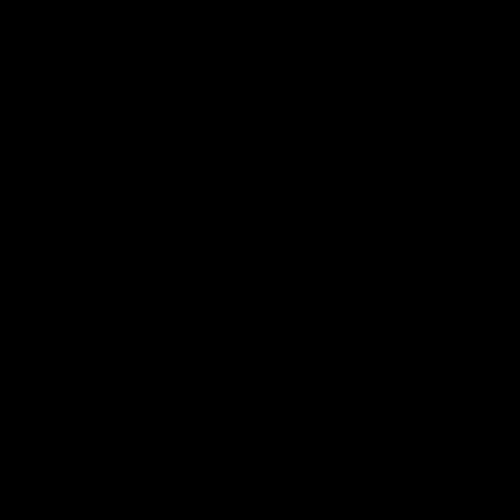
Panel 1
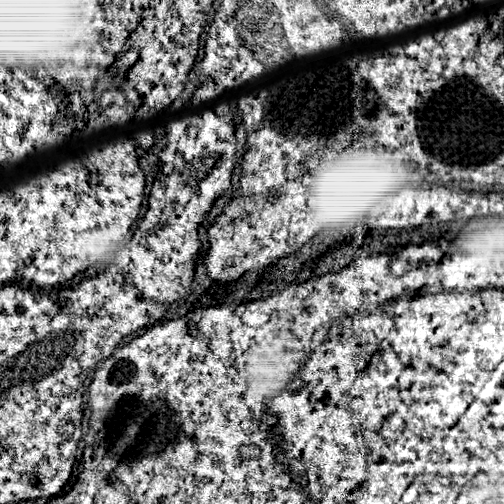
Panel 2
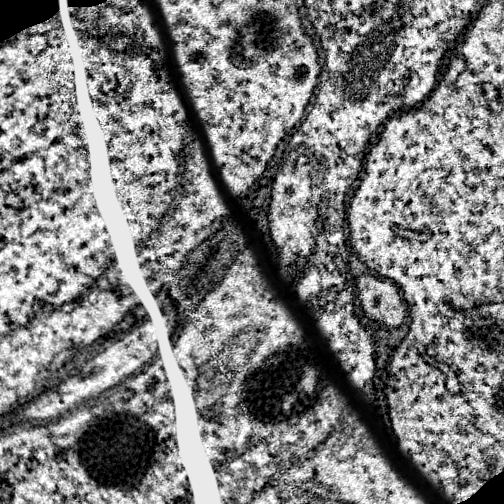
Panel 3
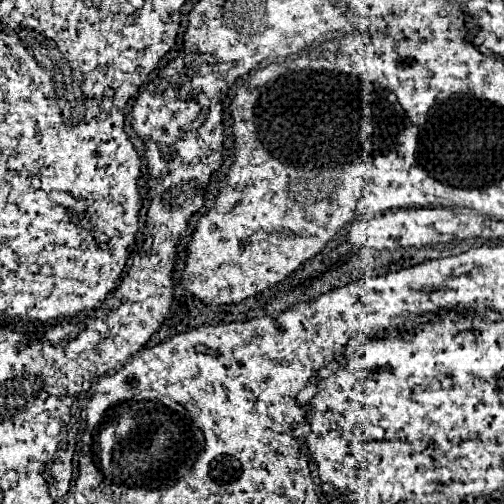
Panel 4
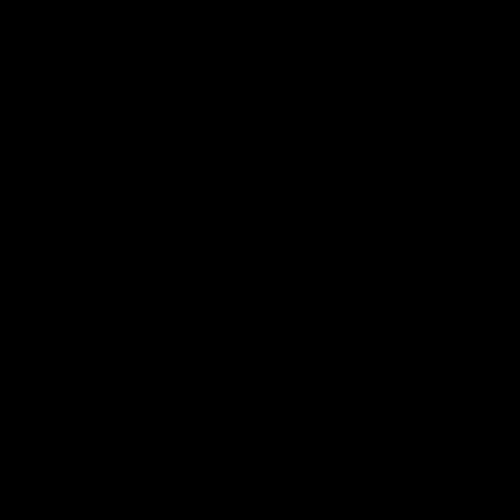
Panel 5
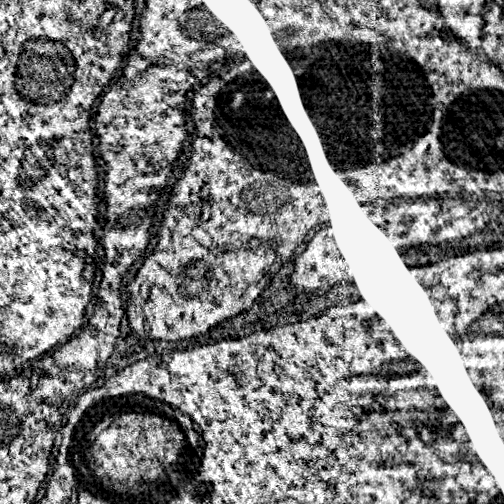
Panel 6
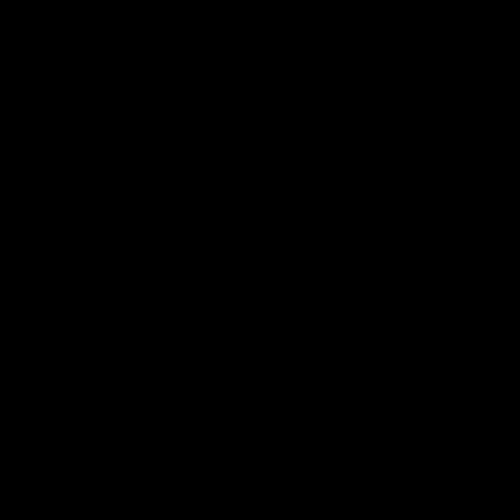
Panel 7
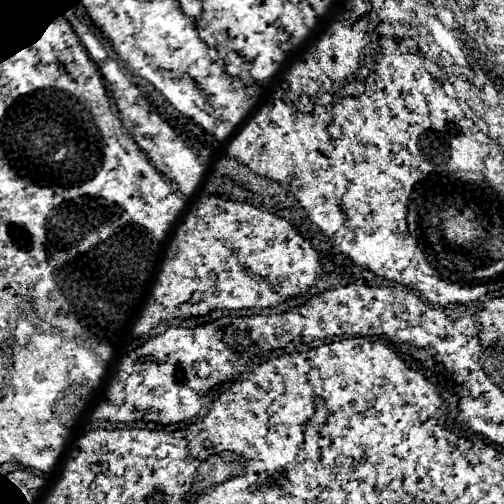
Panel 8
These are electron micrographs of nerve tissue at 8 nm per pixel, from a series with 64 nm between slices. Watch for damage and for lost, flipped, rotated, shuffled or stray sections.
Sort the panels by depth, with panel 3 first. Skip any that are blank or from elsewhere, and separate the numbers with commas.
3, 2, 4, 8, 6

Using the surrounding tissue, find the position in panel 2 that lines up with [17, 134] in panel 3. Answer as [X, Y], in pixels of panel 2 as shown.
[410, 461]

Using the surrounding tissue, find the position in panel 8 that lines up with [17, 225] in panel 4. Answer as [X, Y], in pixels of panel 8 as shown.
[353, 458]

